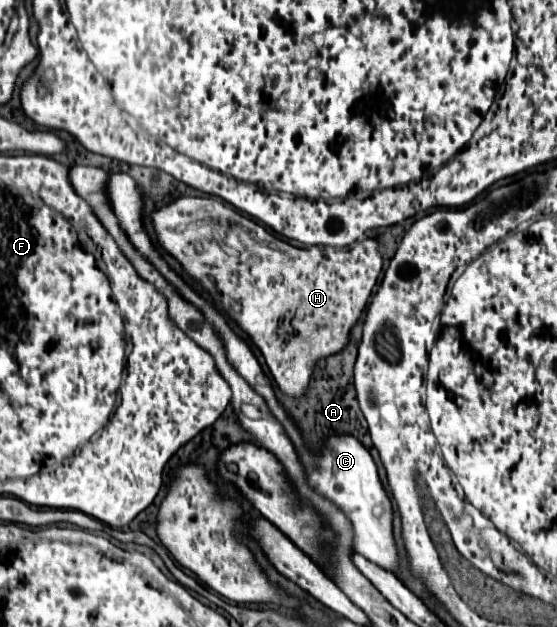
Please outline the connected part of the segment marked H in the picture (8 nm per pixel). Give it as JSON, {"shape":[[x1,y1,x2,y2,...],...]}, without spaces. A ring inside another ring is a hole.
{"shape":[[216,196,180,197,176,202,156,210,152,214,152,224,162,248,172,254,188,274,200,280,212,296,220,294,222,306,232,318,236,318,236,322,250,334,254,344,264,354,266,364,280,390,294,398,304,394,314,362,322,356,336,354,336,350,346,344,350,328,366,308,368,298,364,296,372,294,372,288,382,270,382,258,374,240,366,238,346,248,296,248],[234,304,238,304,240,312,232,312]]}

